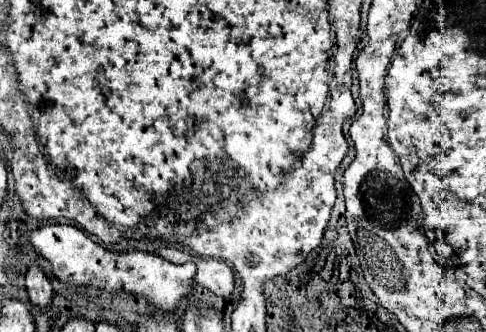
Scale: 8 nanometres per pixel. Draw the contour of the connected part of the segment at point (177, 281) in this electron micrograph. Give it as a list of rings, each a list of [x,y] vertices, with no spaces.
[[[46,225],[42,229],[32,231],[30,235],[32,247],[52,263],[54,275],[72,285],[92,285],[108,291],[128,291],[134,295],[146,297],[152,305],[162,311],[174,311],[178,301],[192,291],[192,277],[196,273],[194,263],[174,265],[158,255],[126,249],[126,251],[110,251],[104,245],[92,241],[82,229],[72,225]]]

